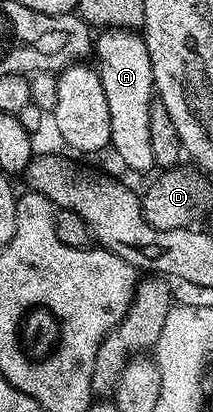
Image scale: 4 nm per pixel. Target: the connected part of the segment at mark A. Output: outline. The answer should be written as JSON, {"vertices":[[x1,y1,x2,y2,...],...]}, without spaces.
{"vertices":[[111,28,97,33,93,55,98,56,98,77,108,98,108,118,112,118,110,148,118,160,134,172,155,171,152,150,156,141,149,125,150,108,156,101,156,82,152,78,152,58,145,40,137,31]]}

